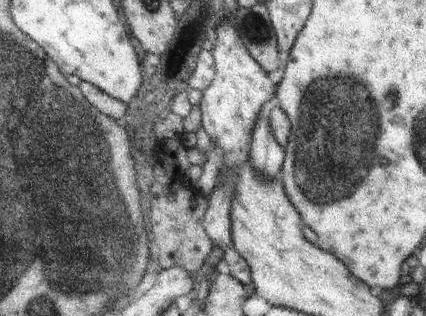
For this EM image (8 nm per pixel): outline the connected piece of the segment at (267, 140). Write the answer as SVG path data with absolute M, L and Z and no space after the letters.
M268 112L261 114L259 123L254 127L251 140L251 164L267 180L273 180L280 175L285 158L285 150L276 141L271 122L267 118Z

